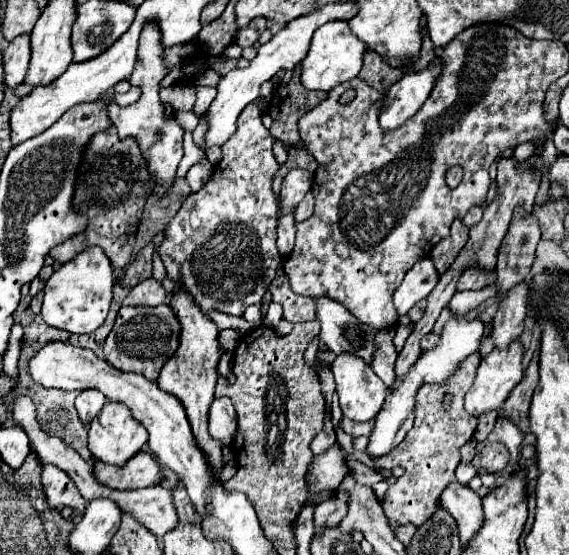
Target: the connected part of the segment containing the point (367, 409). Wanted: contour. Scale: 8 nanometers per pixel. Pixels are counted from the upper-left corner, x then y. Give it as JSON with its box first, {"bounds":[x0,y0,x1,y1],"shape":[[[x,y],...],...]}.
{"bounds":[332,353,388,423],"shape":[[[350,353],[336,357],[332,373],[336,377],[336,393],[344,417],[358,423],[372,421],[384,403],[388,387],[362,359]]]}

